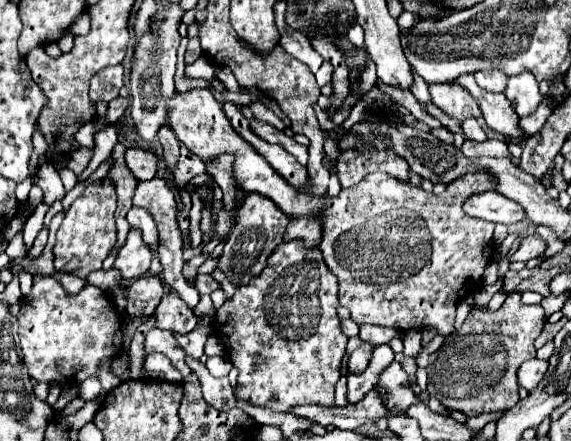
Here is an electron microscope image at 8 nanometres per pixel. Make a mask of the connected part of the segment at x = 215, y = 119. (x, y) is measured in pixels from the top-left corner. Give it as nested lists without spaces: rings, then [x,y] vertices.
[[[209,89],[175,93],[173,99],[169,99],[167,123],[187,145],[187,149],[203,161],[221,155],[233,155],[233,179],[241,191],[257,191],[261,195],[269,195],[269,199],[273,199],[287,215],[299,219],[321,219],[319,249],[323,251],[327,267],[339,279],[339,303],[351,311],[351,319],[357,325],[373,323],[403,331],[435,327],[437,333],[449,335],[453,331],[457,303],[481,287],[481,275],[493,257],[495,223],[469,217],[467,213],[463,213],[461,205],[473,193],[495,189],[493,175],[463,175],[461,179],[449,183],[443,195],[433,195],[423,189],[411,187],[409,183],[399,183],[385,173],[373,173],[367,175],[361,183],[349,189],[341,189],[337,197],[311,197],[299,193],[297,187],[289,185],[265,159],[261,159],[261,155],[253,147],[249,147],[249,143],[245,143],[245,139],[241,139],[241,135],[237,135],[237,131],[233,131],[229,119],[223,113],[223,107],[217,103]]]

